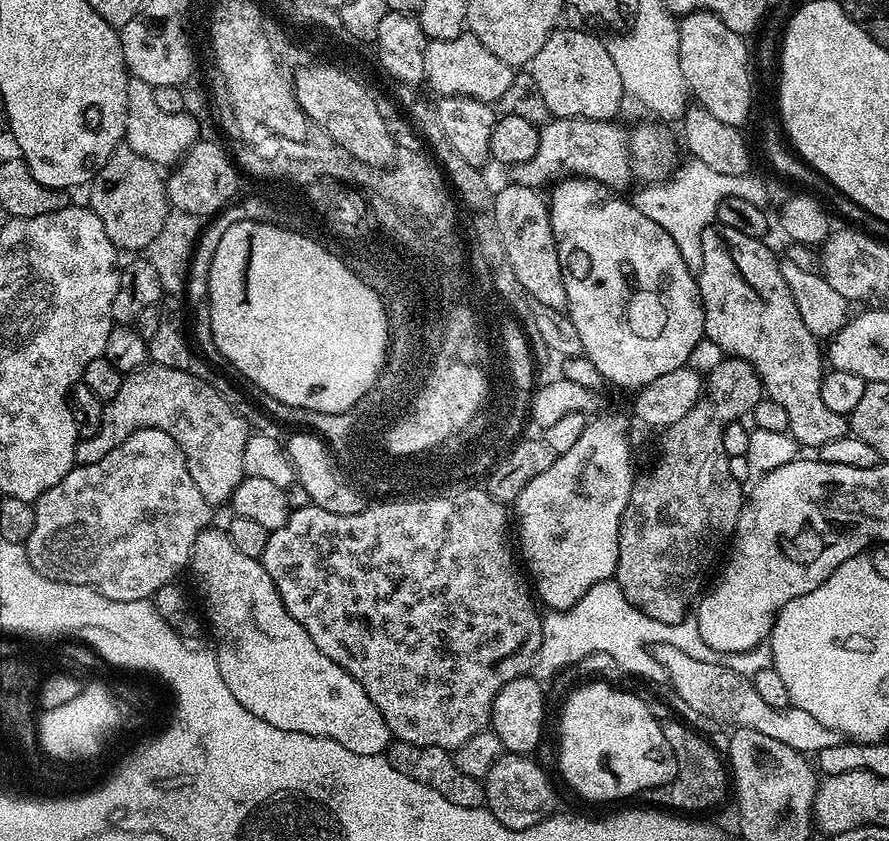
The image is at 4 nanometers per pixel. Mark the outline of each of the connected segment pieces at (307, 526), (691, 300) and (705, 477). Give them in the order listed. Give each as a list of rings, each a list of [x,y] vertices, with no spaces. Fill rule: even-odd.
[[[480,486],[465,487],[459,495],[460,494],[461,496],[458,497],[457,500],[451,500],[451,498],[448,497],[450,495],[448,494],[430,497],[427,500],[389,499],[387,502],[376,502],[380,504],[369,503],[358,514],[330,514],[330,510],[322,510],[316,504],[311,504],[305,508],[294,508],[289,511],[287,522],[278,530],[274,530],[268,534],[266,550],[262,557],[262,563],[266,570],[266,574],[270,574],[270,578],[274,578],[274,586],[278,590],[278,594],[282,598],[286,610],[302,627],[304,627],[306,634],[310,634],[310,638],[314,638],[314,646],[318,646],[318,650],[322,650],[322,654],[326,654],[326,658],[338,662],[338,666],[342,666],[342,670],[349,672],[349,674],[351,674],[362,686],[362,690],[366,690],[366,694],[370,694],[370,702],[374,702],[374,706],[378,706],[382,718],[386,718],[386,726],[392,731],[393,737],[402,742],[414,742],[418,746],[438,746],[439,748],[446,748],[449,750],[455,750],[458,746],[462,746],[462,742],[466,742],[466,738],[474,738],[474,734],[485,731],[485,729],[489,727],[492,718],[492,703],[498,694],[498,690],[502,690],[502,686],[506,686],[506,682],[514,682],[514,678],[529,675],[529,673],[533,671],[536,663],[536,655],[542,646],[541,609],[538,607],[537,601],[530,591],[529,581],[527,584],[527,582],[524,581],[523,574],[520,573],[521,565],[518,563],[518,556],[514,551],[513,545],[512,548],[508,545],[508,528],[510,532],[509,509],[496,501],[494,497]]]
[[[565,178],[551,185],[552,196],[548,200],[548,213],[550,222],[554,230],[554,238],[558,246],[558,258],[562,266],[562,278],[566,286],[566,298],[568,299],[568,317],[574,322],[574,327],[578,330],[578,335],[582,338],[584,346],[583,355],[588,357],[594,366],[604,376],[609,385],[617,384],[620,388],[632,388],[639,390],[648,384],[652,384],[662,374],[670,374],[670,370],[678,370],[685,367],[690,358],[690,350],[698,346],[700,340],[705,339],[704,335],[704,304],[700,300],[700,285],[697,277],[682,262],[682,254],[678,252],[678,246],[674,246],[674,238],[658,226],[658,222],[650,222],[642,210],[636,208],[635,203],[624,200],[611,200],[609,189],[605,188],[597,180],[585,180],[583,178]]]
[[[728,356],[718,366],[714,366],[712,372],[707,373],[706,394],[701,395],[700,400],[690,410],[690,414],[686,414],[686,418],[678,418],[678,422],[674,422],[670,427],[663,429],[661,436],[664,437],[660,440],[660,457],[656,460],[656,469],[654,469],[649,476],[642,477],[641,480],[639,477],[632,485],[632,493],[630,494],[628,505],[624,511],[624,517],[620,523],[618,566],[616,567],[614,579],[616,585],[622,590],[622,594],[625,598],[627,598],[634,607],[640,609],[640,611],[647,614],[647,616],[658,624],[676,624],[685,620],[685,617],[689,615],[690,609],[697,603],[698,597],[705,587],[704,575],[707,574],[708,567],[711,566],[712,559],[716,556],[716,551],[718,551],[723,544],[725,547],[726,541],[736,531],[736,523],[740,517],[740,511],[744,508],[746,492],[745,489],[740,489],[743,488],[741,480],[734,478],[734,474],[730,474],[729,457],[726,454],[726,449],[722,447],[722,430],[726,430],[726,426],[730,422],[747,417],[749,413],[751,413],[754,405],[756,405],[758,401],[765,399],[765,396],[764,384],[760,381],[760,376],[754,370],[754,366],[750,362],[746,362],[737,356]]]

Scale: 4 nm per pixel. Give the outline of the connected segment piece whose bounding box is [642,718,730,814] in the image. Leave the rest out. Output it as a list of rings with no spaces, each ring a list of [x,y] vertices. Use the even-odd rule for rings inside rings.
[[[665,719],[662,723],[662,734],[666,734],[666,742],[670,742],[670,750],[674,750],[674,758],[676,759],[676,779],[669,784],[663,784],[657,788],[647,788],[642,793],[643,799],[648,799],[649,805],[655,806],[660,810],[675,810],[680,814],[704,814],[707,808],[712,808],[724,796],[724,791],[729,791],[730,776],[726,771],[726,760],[723,755],[716,753],[716,748],[704,736],[699,736],[695,727],[689,726],[683,719],[676,720]]]

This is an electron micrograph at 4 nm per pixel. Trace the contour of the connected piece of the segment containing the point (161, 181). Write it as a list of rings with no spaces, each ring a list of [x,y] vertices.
[[[121,146],[114,150],[114,154],[110,154],[110,158],[106,158],[106,162],[90,181],[90,187],[87,189],[89,190],[87,203],[92,211],[98,214],[98,218],[102,218],[102,226],[106,226],[106,234],[110,242],[121,253],[140,254],[150,249],[166,223],[170,211],[168,186],[162,172],[160,176],[160,172],[161,169],[154,162],[150,162],[150,158],[142,158],[138,150]]]

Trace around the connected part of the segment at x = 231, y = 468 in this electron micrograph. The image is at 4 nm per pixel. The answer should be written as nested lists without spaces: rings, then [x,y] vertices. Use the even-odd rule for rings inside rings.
[[[147,363],[137,372],[129,372],[123,377],[121,389],[114,398],[106,401],[102,414],[102,426],[93,436],[85,436],[76,441],[76,463],[93,464],[102,462],[110,450],[122,446],[130,434],[143,428],[162,430],[178,442],[182,454],[186,458],[186,466],[190,470],[190,478],[194,478],[194,486],[208,500],[209,505],[227,505],[232,499],[234,490],[244,481],[244,467],[242,454],[246,450],[246,442],[250,435],[248,424],[228,405],[228,400],[212,384],[207,384],[200,376],[195,376],[195,371],[187,368],[171,368],[161,364]]]

